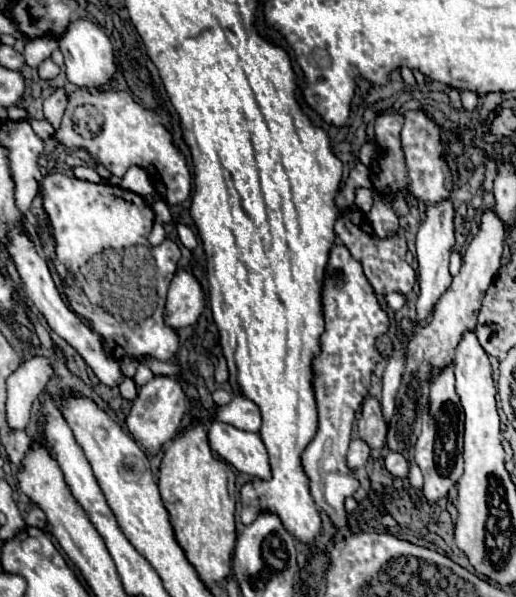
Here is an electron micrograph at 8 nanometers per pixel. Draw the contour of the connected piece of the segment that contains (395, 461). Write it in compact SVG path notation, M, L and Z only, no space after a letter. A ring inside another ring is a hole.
M387 450L387 454L385 454L385 468L387 468L387 472L391 472L397 478L405 478L407 472L409 472L409 462L399 452Z

